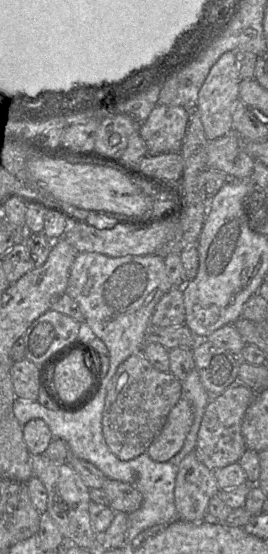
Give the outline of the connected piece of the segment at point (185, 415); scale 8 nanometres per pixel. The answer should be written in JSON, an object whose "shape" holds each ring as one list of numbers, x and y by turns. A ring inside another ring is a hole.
{"shape":[[181,398,171,409,162,430,146,453,156,462,168,462,183,447,193,420,194,414,190,403]]}

